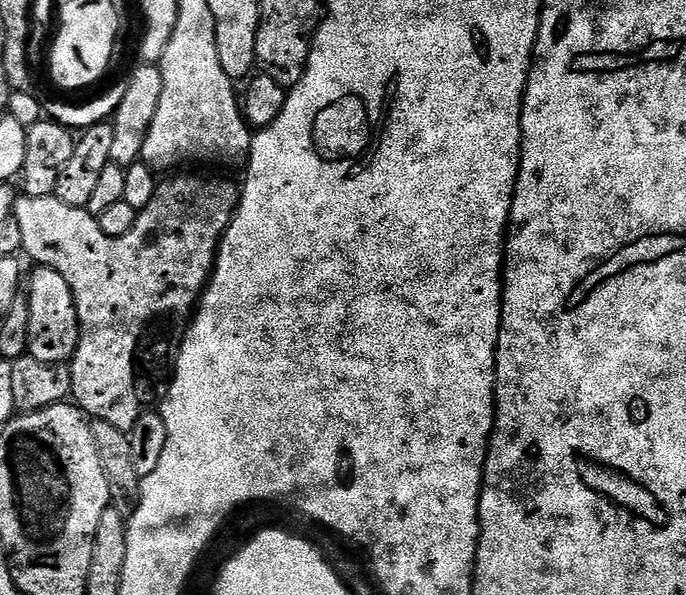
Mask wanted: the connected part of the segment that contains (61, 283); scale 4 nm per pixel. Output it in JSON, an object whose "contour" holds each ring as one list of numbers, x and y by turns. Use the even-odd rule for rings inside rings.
{"contour":[[43,266,33,267,26,280,26,295,30,306,30,338,27,355,38,358,38,362,68,364,76,355,80,341,80,323,76,313,76,299,62,274,58,270]]}

